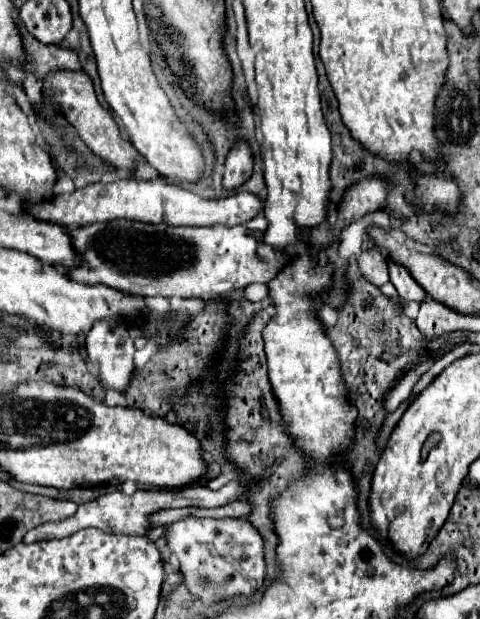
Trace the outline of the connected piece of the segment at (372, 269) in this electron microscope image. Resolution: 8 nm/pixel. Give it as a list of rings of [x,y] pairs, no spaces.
[[[378,248],[364,250],[358,256],[358,268],[360,268],[362,276],[378,288],[388,282],[388,264],[386,264],[386,258],[382,256],[382,252]]]

